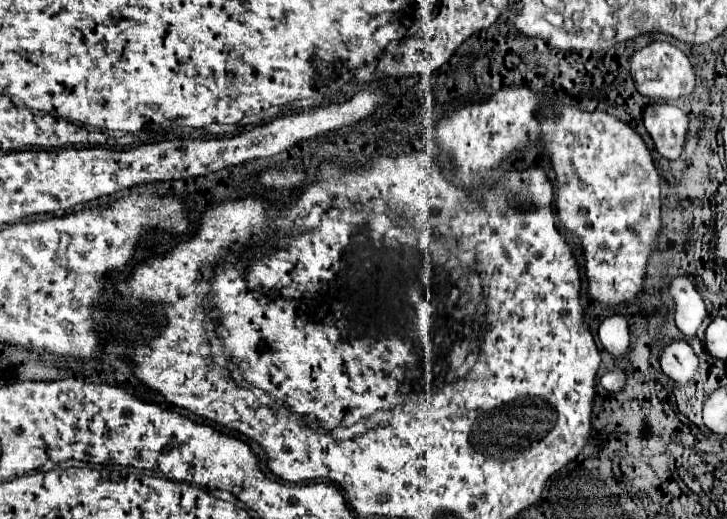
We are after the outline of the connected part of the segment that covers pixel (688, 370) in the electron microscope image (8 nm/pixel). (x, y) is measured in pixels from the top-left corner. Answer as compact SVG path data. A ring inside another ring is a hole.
M673 339L659 353L661 371L673 381L687 383L699 369L699 361L691 349L691 345L683 339Z

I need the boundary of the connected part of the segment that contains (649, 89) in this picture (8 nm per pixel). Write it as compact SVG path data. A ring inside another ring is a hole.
M653 41L647 47L635 51L631 57L631 73L633 73L637 91L653 101L679 99L679 97L689 95L695 87L695 73L691 69L689 59L685 57L685 53L681 49L677 49L675 45L663 43L663 41Z

